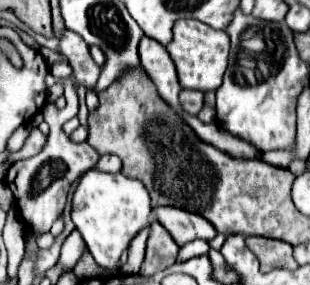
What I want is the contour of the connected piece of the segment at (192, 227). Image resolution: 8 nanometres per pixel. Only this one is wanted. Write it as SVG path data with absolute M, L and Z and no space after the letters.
M174 206L154 208L154 214L156 214L156 220L176 240L178 246L184 246L186 242L196 238L210 242L216 236L216 228L206 218L200 218L200 214L192 214Z

